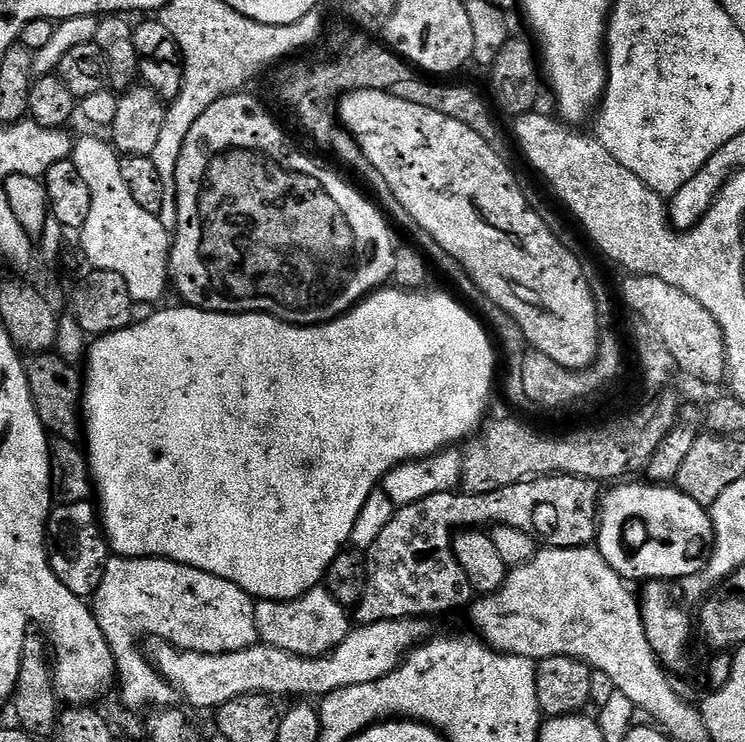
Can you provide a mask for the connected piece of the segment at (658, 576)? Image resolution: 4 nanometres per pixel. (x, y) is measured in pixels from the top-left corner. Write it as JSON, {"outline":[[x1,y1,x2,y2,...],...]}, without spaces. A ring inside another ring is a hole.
{"outline":[[620,482,615,485,616,488,612,493,605,495,602,500,602,507,598,517,598,550,606,558,606,562,610,562,610,566,623,576,625,581,640,580,639,582,682,582,688,576,699,576,704,571,706,563,706,553,711,549,714,539,712,530,712,518,709,509,703,504,694,502,694,498,686,498,686,494,682,494,680,489,675,486,665,486,655,482,643,482,644,484,628,484,632,482]]}

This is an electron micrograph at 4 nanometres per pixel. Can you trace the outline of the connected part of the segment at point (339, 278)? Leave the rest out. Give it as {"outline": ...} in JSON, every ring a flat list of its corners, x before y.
{"outline":[[241,90,232,93,230,96,223,96,218,102,214,102,214,106,210,106,210,110,206,110,206,114,202,114,202,118,198,118,198,122,194,122,194,126,190,126,190,134,186,134,186,142,182,146,182,158,179,159,179,168,176,171,176,186,174,195,176,195,176,226,174,235,171,237,172,250,170,253,170,280,174,285,174,292,181,296,185,305,193,308,200,308,203,312,227,312,229,314,239,314,242,312,261,312,267,316,273,316,279,320,285,320,287,324,329,324,332,320,344,315,356,307,360,301,365,300,373,292,385,287,395,277,396,274,396,249,397,241,392,241,393,225,386,219,385,213,379,207,377,209,358,189,352,184,347,184,342,177,336,172,331,172,328,168,323,168,316,160,311,160,304,152,299,152,292,145,292,140,286,133,280,129,280,124,255,100,252,96,247,96,247,91]]}

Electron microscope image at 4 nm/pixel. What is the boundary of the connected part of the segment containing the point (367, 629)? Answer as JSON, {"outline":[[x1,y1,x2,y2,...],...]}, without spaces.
{"outline":[[420,618,361,624,353,627,347,639,327,656,299,656,267,646,253,646,226,654,202,654,185,652,166,640,156,640,150,659,156,671,196,708,215,710,239,696,257,694,273,698,323,698,339,688,386,678,429,635,424,624,427,623]]}

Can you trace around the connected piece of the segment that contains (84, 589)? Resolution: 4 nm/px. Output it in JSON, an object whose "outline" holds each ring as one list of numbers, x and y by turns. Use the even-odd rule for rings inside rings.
{"outline":[[72,498,60,503,57,503,52,513,48,515,46,525,48,562,60,586,66,586,74,594,88,598,98,590,110,559,108,536,104,532,97,505,91,499]]}

